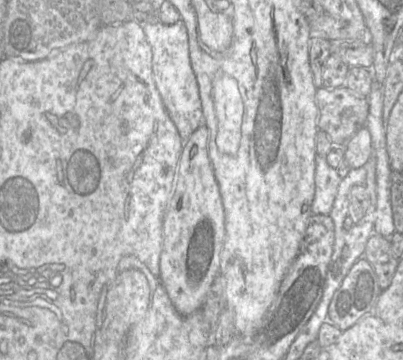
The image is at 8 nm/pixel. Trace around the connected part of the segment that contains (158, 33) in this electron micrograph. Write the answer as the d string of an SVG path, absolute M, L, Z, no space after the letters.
M181 19L171 25L151 20L141 27L152 51L152 71L156 89L181 142L184 142L203 124L199 86L191 64L185 24Z

